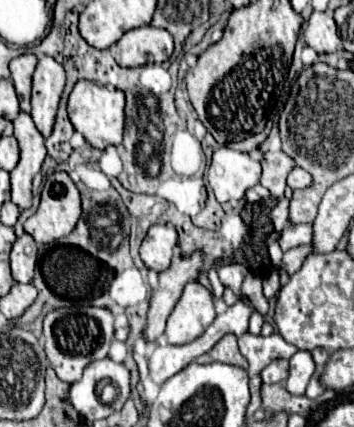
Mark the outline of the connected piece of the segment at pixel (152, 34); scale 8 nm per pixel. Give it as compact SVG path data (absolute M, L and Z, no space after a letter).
M144 25L126 31L116 43L116 63L120 67L140 67L146 63L162 63L174 51L172 35L166 29Z

